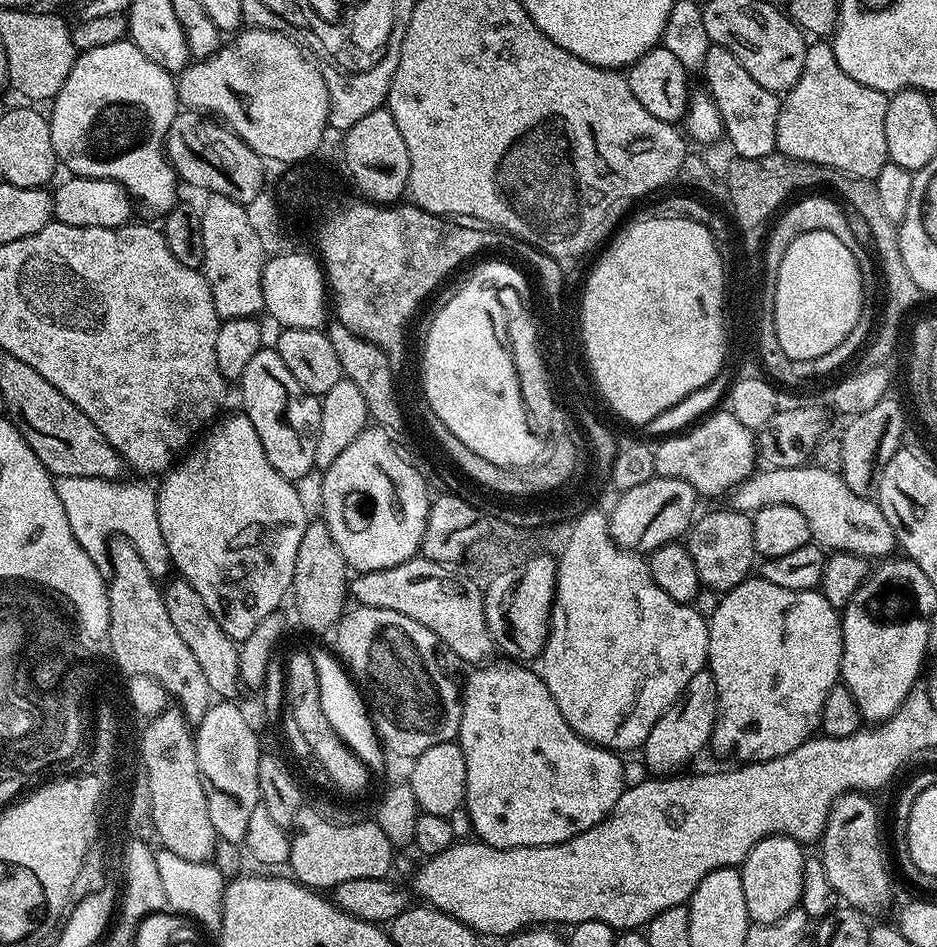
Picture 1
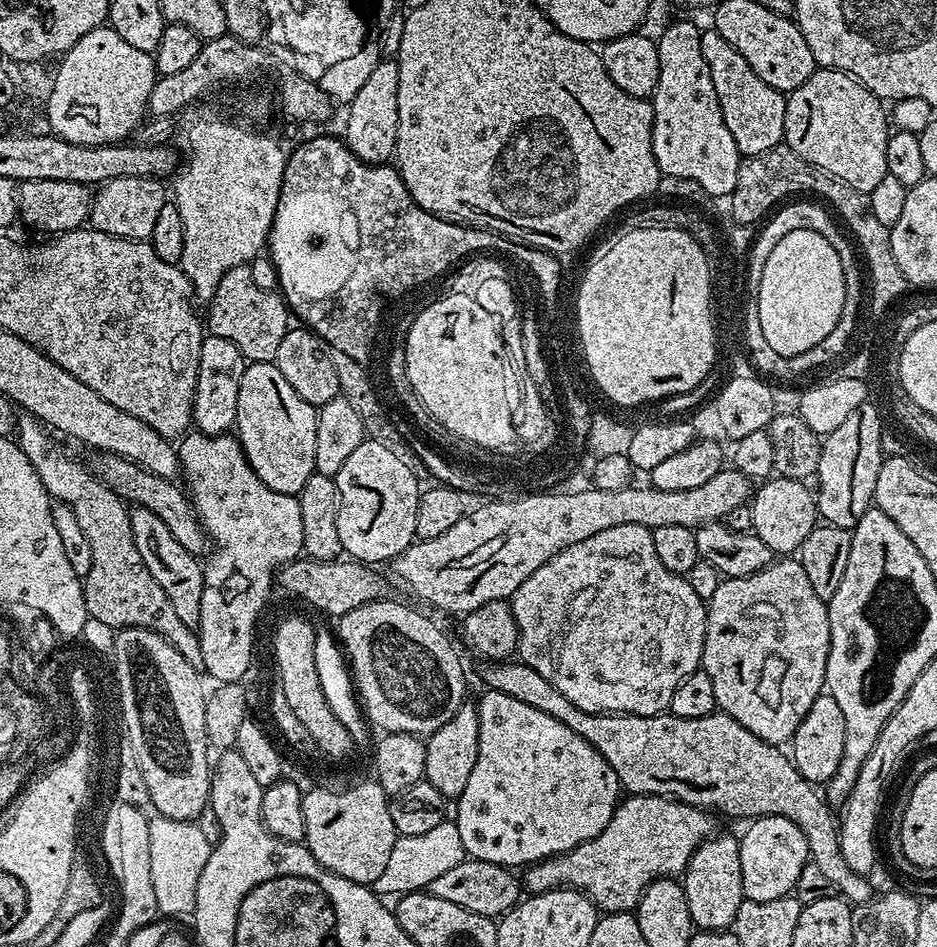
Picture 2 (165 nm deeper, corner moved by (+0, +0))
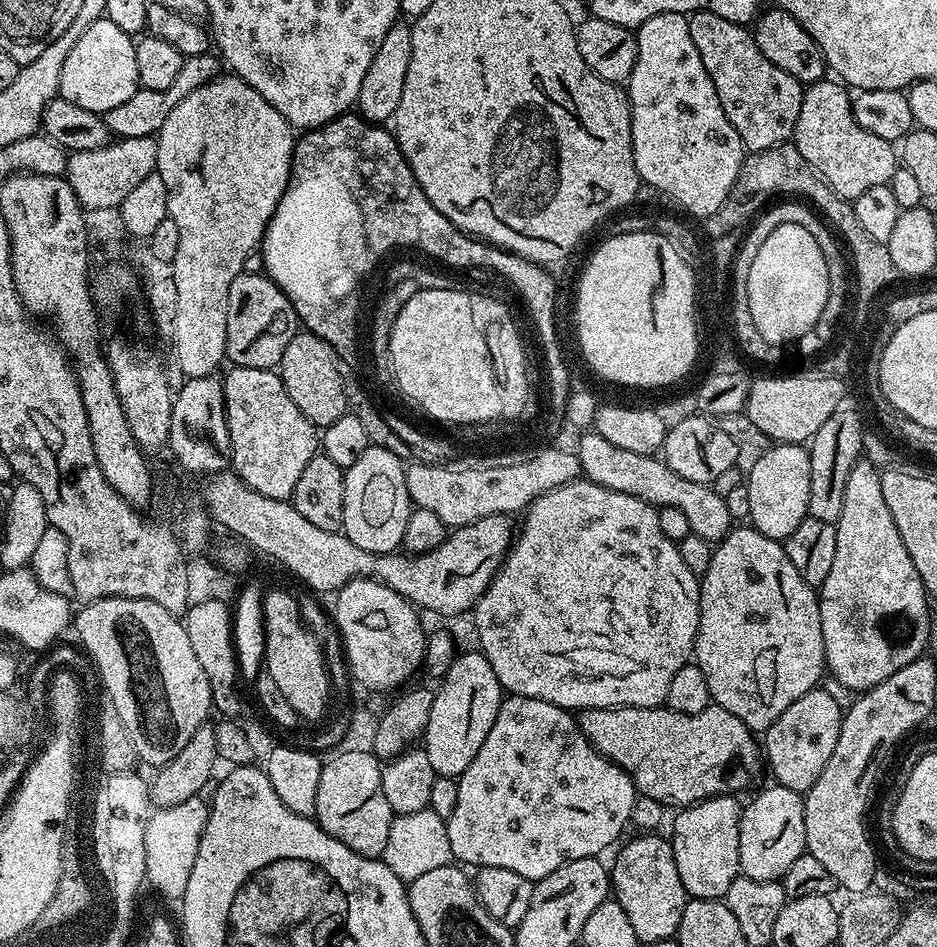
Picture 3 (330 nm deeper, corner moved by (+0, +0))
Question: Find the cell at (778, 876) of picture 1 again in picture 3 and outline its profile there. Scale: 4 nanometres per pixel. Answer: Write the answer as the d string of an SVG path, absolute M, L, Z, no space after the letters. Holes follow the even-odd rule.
M764 788L749 804L743 805L738 830L738 862L741 873L755 880L779 881L790 870L790 865L806 850L806 822L804 821L803 795L789 788Z

